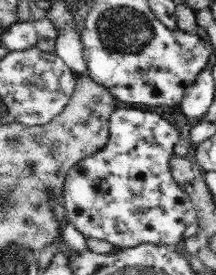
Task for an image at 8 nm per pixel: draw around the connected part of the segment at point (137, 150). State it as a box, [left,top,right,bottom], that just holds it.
[61,105,198,249]

